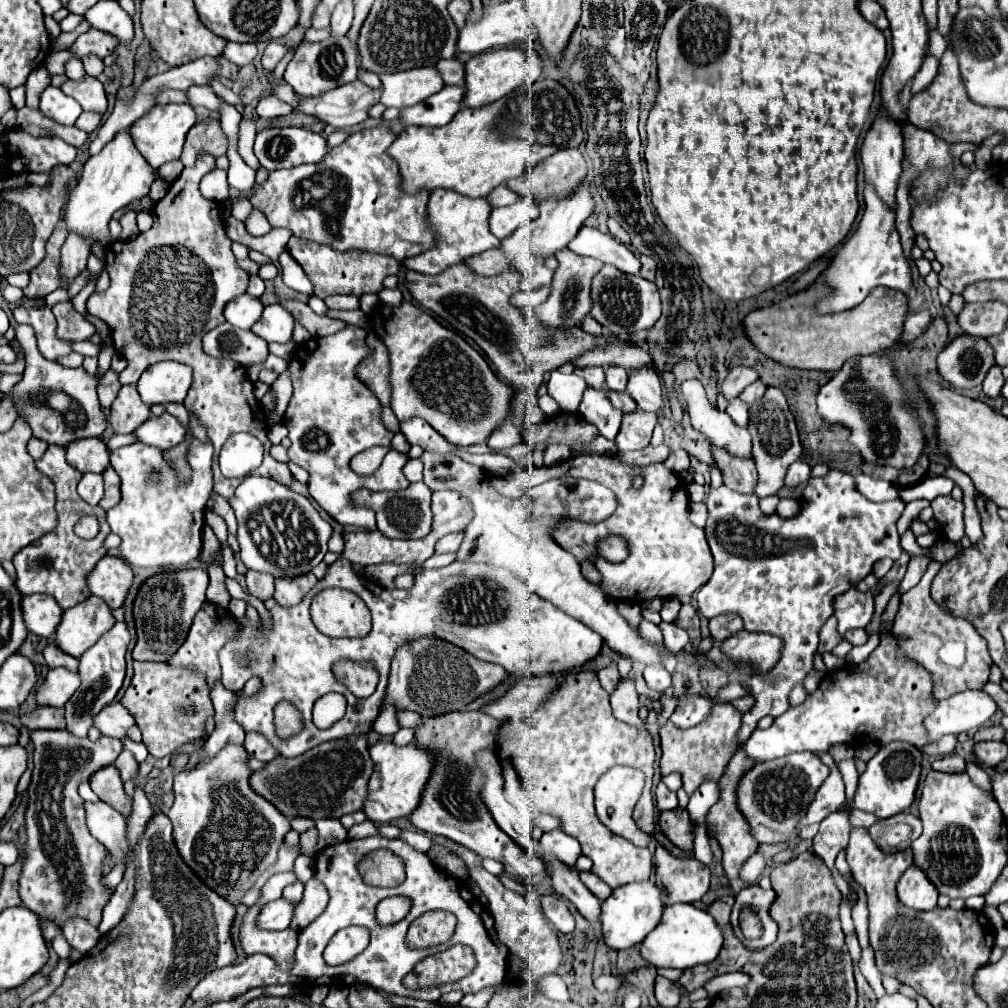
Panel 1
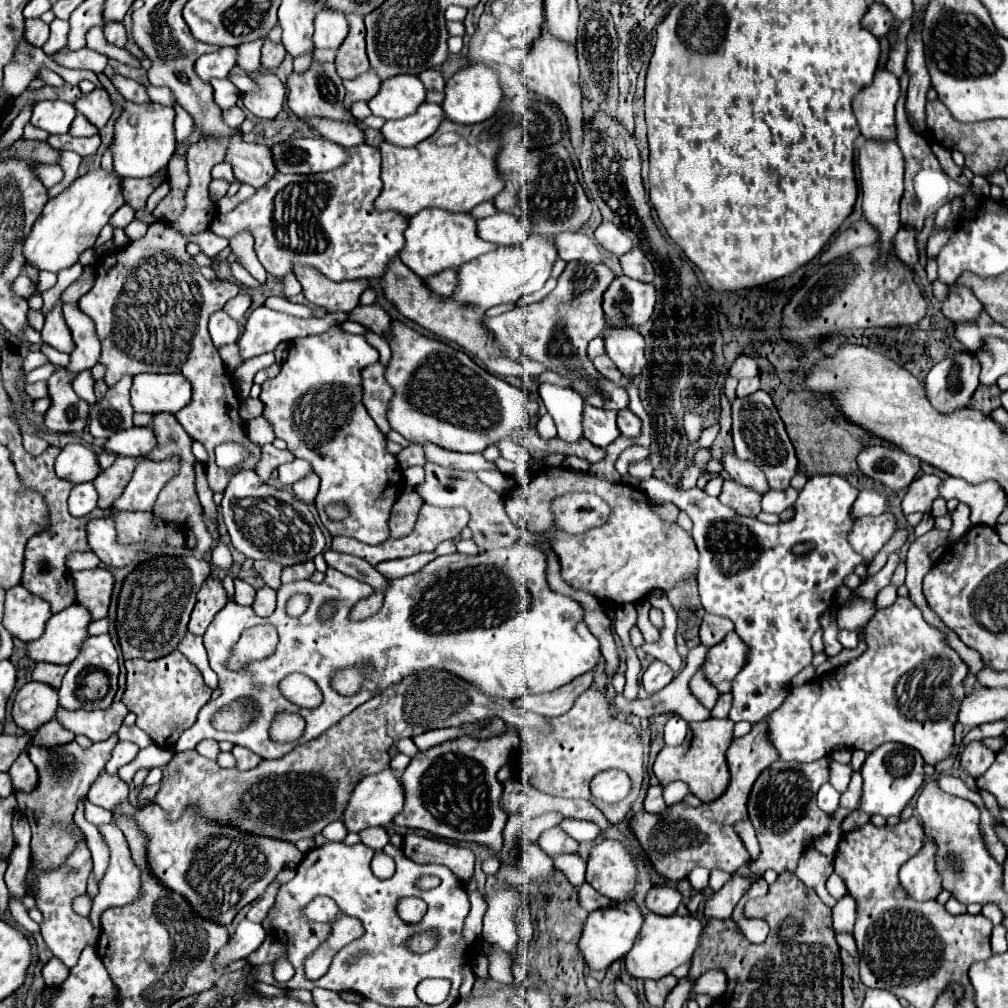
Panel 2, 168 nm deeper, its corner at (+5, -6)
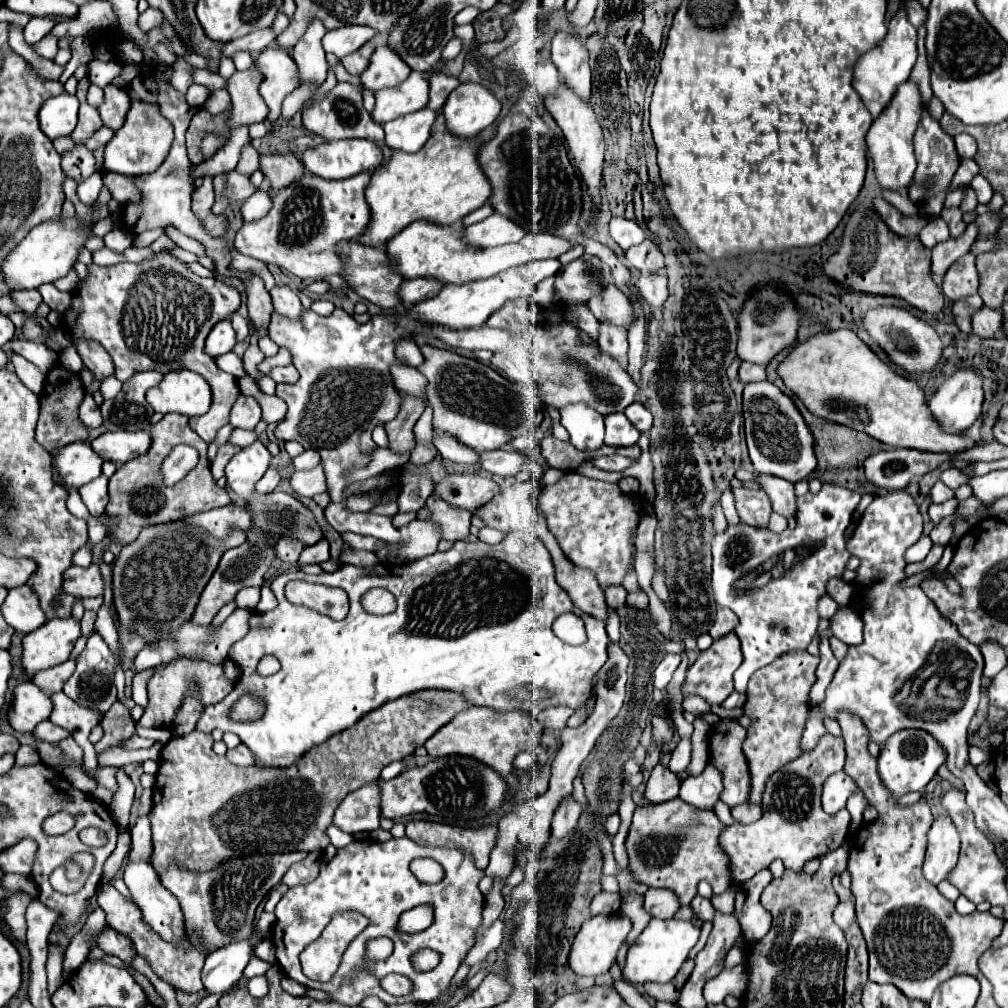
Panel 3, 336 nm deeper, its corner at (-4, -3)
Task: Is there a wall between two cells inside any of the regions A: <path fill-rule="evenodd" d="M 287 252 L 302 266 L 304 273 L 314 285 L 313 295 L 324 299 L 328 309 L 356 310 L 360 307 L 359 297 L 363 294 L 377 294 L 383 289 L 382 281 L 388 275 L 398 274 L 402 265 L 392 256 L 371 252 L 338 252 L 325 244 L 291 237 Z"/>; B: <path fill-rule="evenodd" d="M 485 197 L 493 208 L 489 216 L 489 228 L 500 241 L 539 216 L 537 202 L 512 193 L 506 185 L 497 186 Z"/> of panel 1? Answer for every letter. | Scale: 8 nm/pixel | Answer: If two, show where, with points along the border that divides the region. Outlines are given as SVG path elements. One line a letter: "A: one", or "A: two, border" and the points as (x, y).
A: two, border (358, 297), (348, 293), (331, 294), (324, 299)
B: two, border (521, 199), (516, 199), (512, 203), (497, 206), (493, 209)

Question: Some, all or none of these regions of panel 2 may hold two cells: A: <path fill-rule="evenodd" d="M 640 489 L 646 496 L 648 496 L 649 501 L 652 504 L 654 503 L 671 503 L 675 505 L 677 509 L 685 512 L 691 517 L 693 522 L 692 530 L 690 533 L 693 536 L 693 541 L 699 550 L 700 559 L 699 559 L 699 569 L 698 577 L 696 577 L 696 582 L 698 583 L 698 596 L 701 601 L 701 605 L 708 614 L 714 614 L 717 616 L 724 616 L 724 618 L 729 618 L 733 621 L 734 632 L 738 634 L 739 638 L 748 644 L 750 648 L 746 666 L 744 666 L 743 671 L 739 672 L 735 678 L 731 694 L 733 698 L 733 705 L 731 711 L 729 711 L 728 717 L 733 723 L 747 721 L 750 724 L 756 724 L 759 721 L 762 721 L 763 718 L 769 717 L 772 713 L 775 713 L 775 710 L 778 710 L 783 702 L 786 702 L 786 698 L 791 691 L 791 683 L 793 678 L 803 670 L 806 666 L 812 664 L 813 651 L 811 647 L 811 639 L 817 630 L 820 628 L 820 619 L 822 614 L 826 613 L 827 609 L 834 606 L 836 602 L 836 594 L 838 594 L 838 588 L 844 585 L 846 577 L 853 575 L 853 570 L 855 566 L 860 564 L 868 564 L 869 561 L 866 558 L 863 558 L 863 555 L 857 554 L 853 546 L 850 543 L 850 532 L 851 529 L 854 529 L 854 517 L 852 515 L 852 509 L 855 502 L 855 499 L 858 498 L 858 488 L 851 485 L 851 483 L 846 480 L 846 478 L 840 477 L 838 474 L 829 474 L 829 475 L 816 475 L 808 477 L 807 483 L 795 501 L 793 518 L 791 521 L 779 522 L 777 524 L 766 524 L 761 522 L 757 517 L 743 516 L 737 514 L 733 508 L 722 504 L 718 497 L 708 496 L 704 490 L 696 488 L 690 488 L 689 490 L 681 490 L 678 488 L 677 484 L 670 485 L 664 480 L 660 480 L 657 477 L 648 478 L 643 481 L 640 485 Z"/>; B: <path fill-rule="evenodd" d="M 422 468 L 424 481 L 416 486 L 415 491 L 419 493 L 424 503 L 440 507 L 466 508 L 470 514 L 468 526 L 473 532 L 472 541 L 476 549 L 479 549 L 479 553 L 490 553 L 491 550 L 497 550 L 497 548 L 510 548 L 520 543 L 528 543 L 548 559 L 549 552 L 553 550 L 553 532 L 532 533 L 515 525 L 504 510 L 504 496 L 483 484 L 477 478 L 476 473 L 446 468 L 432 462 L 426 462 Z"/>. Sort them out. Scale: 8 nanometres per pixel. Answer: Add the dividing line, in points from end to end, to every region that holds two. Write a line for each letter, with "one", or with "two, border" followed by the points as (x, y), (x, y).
A: one
B: one

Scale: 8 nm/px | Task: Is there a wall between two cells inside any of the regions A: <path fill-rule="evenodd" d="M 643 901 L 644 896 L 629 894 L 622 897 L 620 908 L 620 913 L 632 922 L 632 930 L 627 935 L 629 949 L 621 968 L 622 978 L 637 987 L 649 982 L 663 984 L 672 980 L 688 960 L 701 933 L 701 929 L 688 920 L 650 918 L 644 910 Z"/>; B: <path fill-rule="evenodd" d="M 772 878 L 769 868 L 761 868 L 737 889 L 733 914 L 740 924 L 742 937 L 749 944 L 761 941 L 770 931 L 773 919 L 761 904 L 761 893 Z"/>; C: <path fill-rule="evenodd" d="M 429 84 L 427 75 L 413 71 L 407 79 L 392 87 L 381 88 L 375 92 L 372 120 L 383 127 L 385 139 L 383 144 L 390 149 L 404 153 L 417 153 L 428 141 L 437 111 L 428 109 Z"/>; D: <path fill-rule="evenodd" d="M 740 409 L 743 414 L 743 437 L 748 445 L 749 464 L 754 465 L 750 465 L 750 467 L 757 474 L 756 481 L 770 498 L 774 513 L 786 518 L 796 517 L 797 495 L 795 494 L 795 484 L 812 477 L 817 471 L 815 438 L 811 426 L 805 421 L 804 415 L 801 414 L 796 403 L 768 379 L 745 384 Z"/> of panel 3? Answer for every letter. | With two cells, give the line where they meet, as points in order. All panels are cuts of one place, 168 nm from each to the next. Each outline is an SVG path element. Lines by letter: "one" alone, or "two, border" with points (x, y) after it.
A: two, border (651, 918), (637, 937), (629, 944)
B: one
C: two, border (425, 107), (423, 106), (414, 112), (396, 116), (381, 124)
D: two, border (757, 474), (772, 474), (795, 483)

